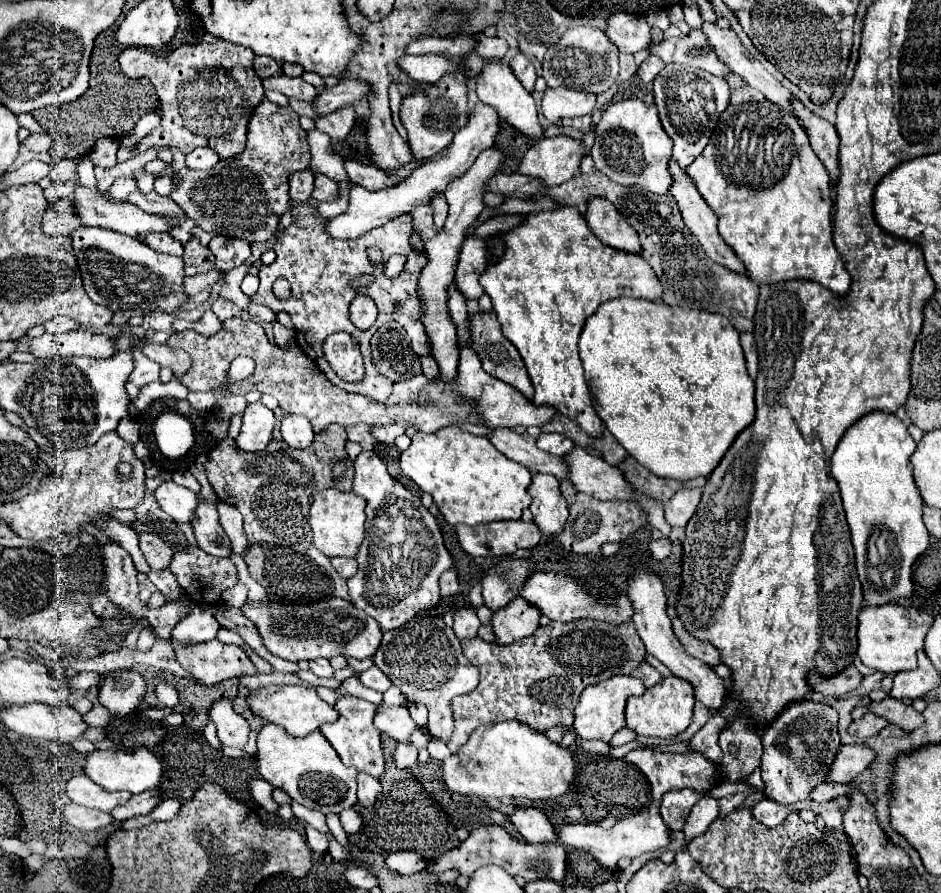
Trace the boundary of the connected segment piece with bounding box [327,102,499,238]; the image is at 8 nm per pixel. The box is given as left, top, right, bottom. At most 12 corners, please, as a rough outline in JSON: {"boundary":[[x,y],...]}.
{"boundary":[[483,102],[447,154],[399,184],[349,184],[349,210],[329,236],[359,238],[445,192],[499,132]]}

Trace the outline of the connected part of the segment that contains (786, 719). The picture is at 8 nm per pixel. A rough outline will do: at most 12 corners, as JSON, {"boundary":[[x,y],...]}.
{"boundary":[[805,700],[761,734],[765,796],[811,798],[841,748],[839,716]]}

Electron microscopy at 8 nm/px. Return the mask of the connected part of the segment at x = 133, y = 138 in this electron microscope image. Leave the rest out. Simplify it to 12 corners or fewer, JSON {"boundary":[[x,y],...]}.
{"boundary":[[149,112],[129,136],[119,140],[117,160],[133,158],[135,148],[161,124],[161,112]]}

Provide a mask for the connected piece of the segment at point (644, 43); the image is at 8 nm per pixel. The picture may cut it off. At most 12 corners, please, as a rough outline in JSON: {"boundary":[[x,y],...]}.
{"boundary":[[613,14],[605,34],[623,54],[651,44],[645,18]]}

